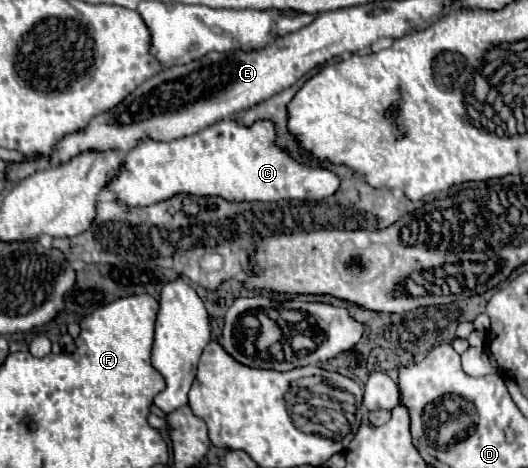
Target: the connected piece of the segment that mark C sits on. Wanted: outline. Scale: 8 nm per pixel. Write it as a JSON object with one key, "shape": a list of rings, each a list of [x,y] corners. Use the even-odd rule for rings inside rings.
{"shape":[[[224,119],[170,143],[152,139],[138,143],[126,153],[126,163],[108,189],[116,191],[120,201],[138,207],[164,201],[176,193],[196,197],[214,195],[228,201],[322,199],[334,195],[340,189],[340,181],[322,165],[308,167],[276,149],[274,125],[270,121],[244,127],[234,119]]]}

